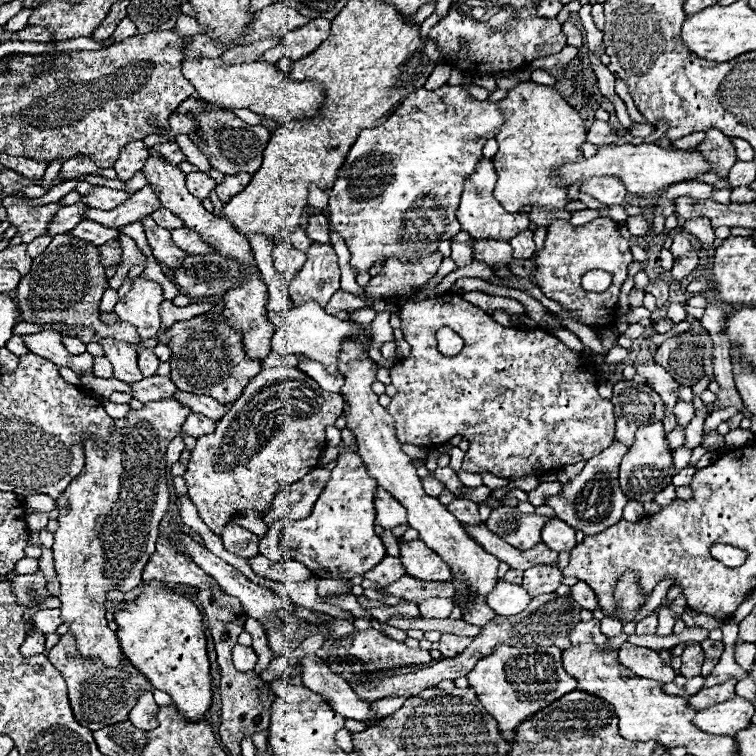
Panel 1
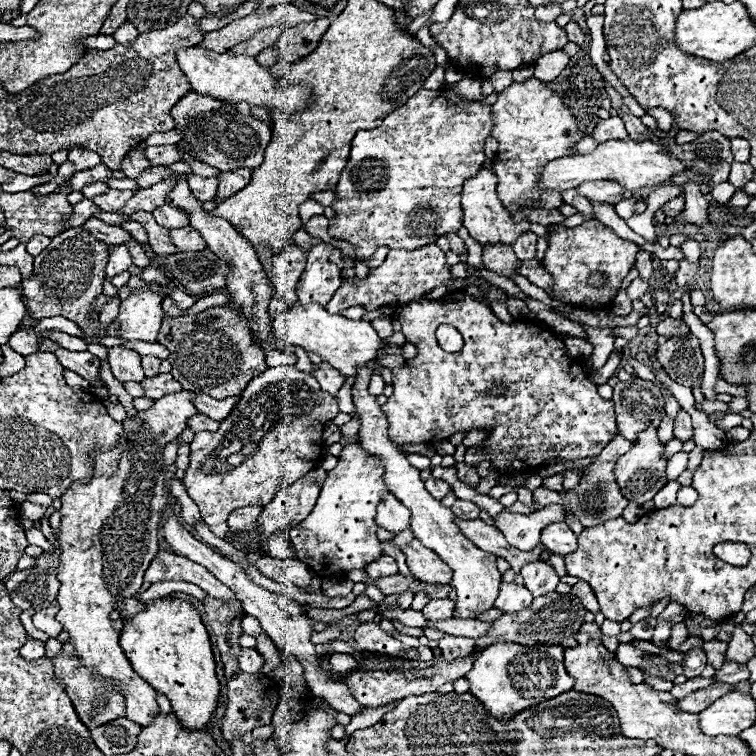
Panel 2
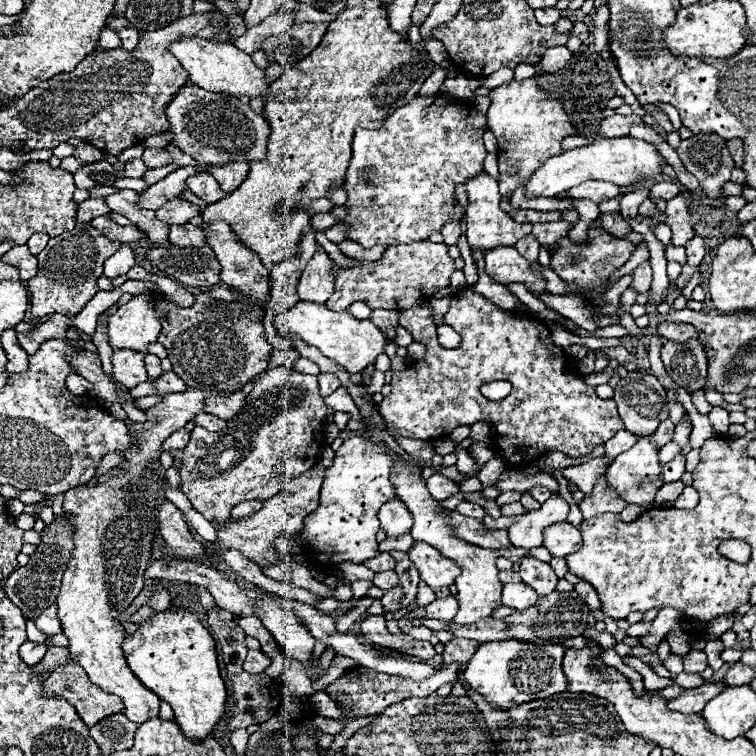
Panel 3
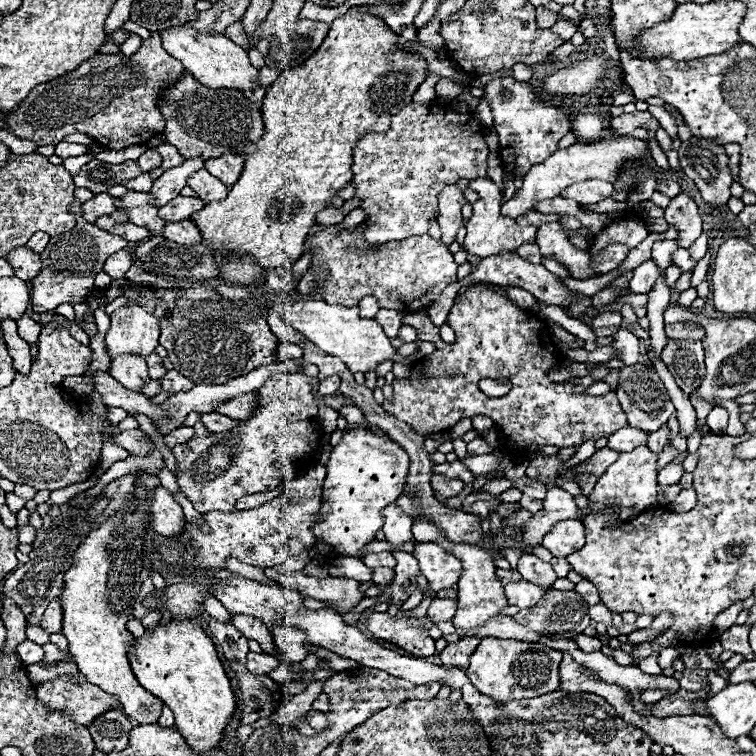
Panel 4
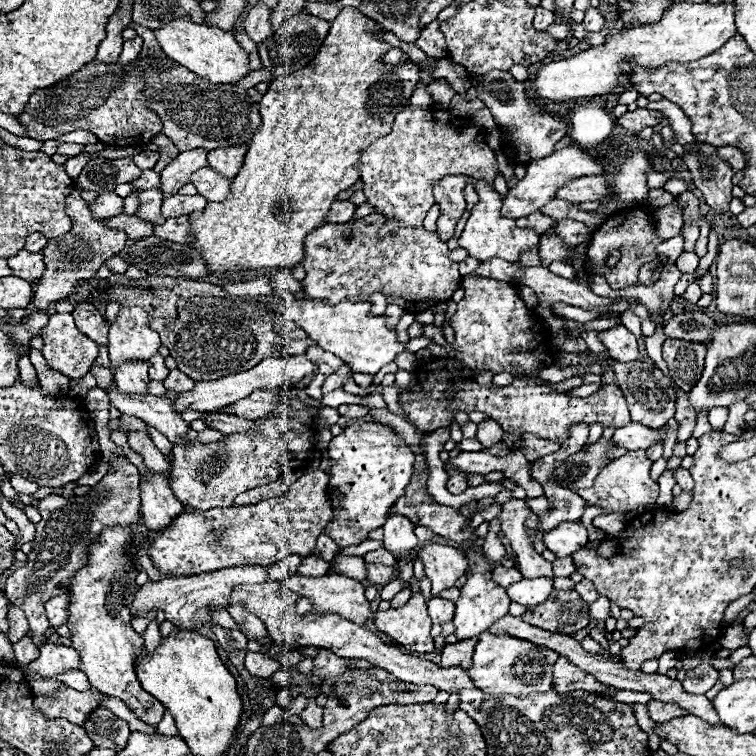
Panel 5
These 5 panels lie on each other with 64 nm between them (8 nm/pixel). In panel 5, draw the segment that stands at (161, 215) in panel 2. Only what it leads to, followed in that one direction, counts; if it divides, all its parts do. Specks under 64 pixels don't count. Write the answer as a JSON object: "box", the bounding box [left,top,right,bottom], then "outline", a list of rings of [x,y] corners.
{"box":[162,194,206,218],"outline":[[[174,194],[164,200],[162,204],[162,216],[172,218],[172,216],[188,216],[192,212],[200,212],[206,208],[206,198],[202,196],[182,196]]]}

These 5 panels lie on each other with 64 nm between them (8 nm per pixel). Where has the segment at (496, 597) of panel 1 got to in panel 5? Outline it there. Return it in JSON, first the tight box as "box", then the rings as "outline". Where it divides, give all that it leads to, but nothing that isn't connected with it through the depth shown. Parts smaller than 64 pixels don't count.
{"box":[506,578,554,608],"outline":[[[524,578],[506,588],[512,602],[528,606],[528,608],[544,602],[552,590],[554,590],[552,580],[548,580],[548,578],[532,578],[532,580]]]}

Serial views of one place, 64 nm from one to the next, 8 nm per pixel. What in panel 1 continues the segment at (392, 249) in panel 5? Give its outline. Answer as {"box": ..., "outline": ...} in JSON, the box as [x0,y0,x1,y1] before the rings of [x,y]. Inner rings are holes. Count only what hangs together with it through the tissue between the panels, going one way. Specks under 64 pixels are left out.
{"box":[326,252,442,314],"outline":[[[434,252],[432,256],[426,256],[416,264],[402,264],[400,260],[390,258],[384,262],[382,272],[370,280],[364,292],[380,300],[386,300],[392,296],[396,298],[412,296],[436,274],[440,262],[442,262],[440,252]],[[338,290],[338,292],[332,296],[330,304],[326,306],[326,312],[334,312],[334,314],[336,314],[336,312],[340,312],[340,310],[358,310],[358,308],[366,308],[366,306],[368,306],[368,304],[366,304],[362,298]]]}

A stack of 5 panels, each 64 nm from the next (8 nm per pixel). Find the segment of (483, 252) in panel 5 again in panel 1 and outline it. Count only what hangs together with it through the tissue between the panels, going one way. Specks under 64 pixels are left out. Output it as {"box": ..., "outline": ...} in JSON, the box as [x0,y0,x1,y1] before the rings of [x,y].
{"box":[458,158,528,240],"outline":[[[482,158],[476,164],[476,170],[472,176],[468,176],[468,180],[464,182],[464,192],[462,192],[462,200],[458,206],[458,220],[464,232],[468,232],[474,240],[512,240],[518,232],[528,230],[528,214],[526,212],[506,212],[502,208],[502,204],[494,198],[494,186],[496,186],[496,170],[492,166],[492,162],[488,158]]]}

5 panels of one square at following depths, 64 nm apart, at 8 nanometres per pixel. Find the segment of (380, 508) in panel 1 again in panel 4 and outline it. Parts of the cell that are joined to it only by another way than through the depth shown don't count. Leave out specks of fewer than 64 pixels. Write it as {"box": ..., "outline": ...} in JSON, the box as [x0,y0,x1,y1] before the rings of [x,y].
{"box":[382,504,412,548],"outline":[[[388,504],[382,510],[382,518],[384,518],[384,534],[386,534],[386,542],[390,542],[394,548],[412,542],[412,518],[398,506],[398,504]]]}

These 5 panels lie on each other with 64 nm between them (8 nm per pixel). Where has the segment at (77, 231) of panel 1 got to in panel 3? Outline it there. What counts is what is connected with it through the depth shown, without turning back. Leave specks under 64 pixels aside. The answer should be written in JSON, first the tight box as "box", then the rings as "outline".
{"box":[90,216,142,242],"outline":[[[98,216],[90,222],[102,236],[106,236],[108,240],[114,240],[114,242],[138,242],[142,238],[142,232],[132,228],[132,226],[120,226],[104,216]]]}

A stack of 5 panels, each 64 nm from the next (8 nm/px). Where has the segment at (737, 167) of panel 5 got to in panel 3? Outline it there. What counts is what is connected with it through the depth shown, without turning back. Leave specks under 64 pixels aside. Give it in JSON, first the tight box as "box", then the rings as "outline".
{"box":[728,140,744,166],"outline":[[[730,140],[728,146],[730,146],[728,150],[730,150],[732,158],[734,158],[734,164],[742,166],[744,164],[744,142],[742,140]]]}

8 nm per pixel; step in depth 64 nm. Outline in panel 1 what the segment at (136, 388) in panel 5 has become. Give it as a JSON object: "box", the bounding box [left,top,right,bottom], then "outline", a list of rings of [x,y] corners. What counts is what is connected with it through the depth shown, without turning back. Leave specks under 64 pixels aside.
{"box":[100,338,144,382],"outline":[[[104,338],[100,340],[100,346],[104,348],[104,356],[112,362],[114,366],[114,378],[122,382],[136,382],[142,380],[144,376],[140,374],[140,368],[136,364],[136,350],[122,340],[112,340]]]}

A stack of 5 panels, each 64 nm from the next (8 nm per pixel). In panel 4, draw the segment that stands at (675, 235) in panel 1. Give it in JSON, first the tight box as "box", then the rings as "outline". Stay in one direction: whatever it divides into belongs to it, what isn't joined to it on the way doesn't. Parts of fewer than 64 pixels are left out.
{"box":[688,234,708,262],"outline":[[[702,234],[702,236],[700,236],[696,242],[692,242],[692,244],[690,244],[690,248],[688,248],[690,258],[692,258],[694,262],[702,260],[702,258],[704,258],[704,254],[706,254],[706,250],[708,250],[708,238],[706,238],[706,234]]]}

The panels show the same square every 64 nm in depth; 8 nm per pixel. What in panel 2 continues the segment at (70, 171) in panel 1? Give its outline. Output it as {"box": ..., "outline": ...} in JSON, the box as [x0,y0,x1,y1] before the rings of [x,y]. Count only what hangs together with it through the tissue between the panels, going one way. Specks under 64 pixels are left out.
{"box":[68,148,100,170],"outline":[[[74,148],[68,154],[68,162],[72,162],[76,170],[88,170],[88,168],[94,168],[96,164],[100,164],[100,156],[96,152],[92,152],[92,150]]]}

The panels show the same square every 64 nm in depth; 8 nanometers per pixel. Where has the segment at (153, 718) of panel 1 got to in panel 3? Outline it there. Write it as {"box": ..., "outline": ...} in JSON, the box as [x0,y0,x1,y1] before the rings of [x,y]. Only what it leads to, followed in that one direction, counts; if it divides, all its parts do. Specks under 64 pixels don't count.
{"box":[56,388,220,724],"outline":[[[188,388],[186,392],[162,396],[162,402],[144,412],[144,424],[128,424],[132,444],[130,448],[122,450],[124,462],[102,474],[94,486],[70,488],[64,494],[62,508],[70,516],[68,522],[74,526],[72,540],[76,548],[70,552],[60,594],[56,598],[58,620],[64,634],[70,638],[68,650],[74,654],[76,662],[88,672],[94,684],[120,696],[126,704],[124,714],[128,720],[138,724],[158,716],[160,698],[132,674],[122,652],[122,640],[126,632],[116,616],[126,610],[144,588],[144,570],[148,568],[152,556],[152,540],[158,526],[156,506],[164,494],[162,478],[158,478],[154,472],[154,464],[158,464],[162,454],[162,444],[170,434],[184,428],[192,416],[204,410],[202,400],[218,394],[220,392]]]}

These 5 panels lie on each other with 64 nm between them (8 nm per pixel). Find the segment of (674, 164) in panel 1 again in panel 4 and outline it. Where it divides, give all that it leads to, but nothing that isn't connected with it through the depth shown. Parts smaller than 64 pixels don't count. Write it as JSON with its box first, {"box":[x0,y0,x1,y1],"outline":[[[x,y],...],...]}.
{"box":[502,136,652,218],"outline":[[[618,136],[618,138],[608,138],[608,140],[600,140],[600,142],[592,142],[592,144],[574,144],[570,148],[554,152],[542,164],[532,166],[530,172],[524,176],[522,190],[516,192],[516,196],[502,206],[502,212],[508,218],[516,218],[520,214],[526,214],[540,200],[554,198],[564,188],[568,188],[576,182],[584,182],[584,180],[592,180],[592,178],[616,182],[620,178],[620,174],[634,164],[644,166],[644,168],[652,164],[652,152],[650,152],[648,142],[628,138],[628,136]]]}

